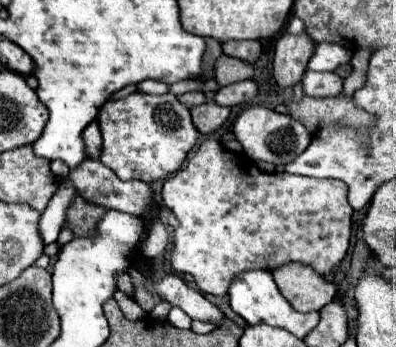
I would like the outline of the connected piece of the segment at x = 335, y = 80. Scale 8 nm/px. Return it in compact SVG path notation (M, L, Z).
M306 71L302 77L302 87L310 97L334 97L342 93L342 77L336 73Z

